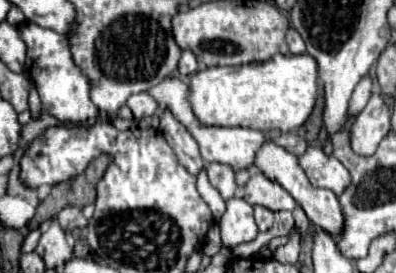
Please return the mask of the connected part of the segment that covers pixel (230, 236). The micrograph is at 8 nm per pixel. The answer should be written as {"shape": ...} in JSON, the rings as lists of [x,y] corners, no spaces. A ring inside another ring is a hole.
{"shape":[[[229,199],[227,211],[219,221],[219,229],[225,249],[235,249],[241,243],[253,241],[257,237],[253,207],[245,199]]]}

